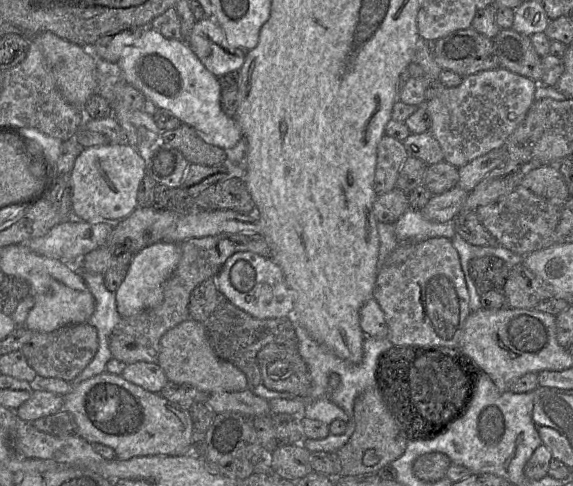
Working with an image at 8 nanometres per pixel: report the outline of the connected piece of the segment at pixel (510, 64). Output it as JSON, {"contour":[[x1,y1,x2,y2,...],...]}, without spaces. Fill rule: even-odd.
{"contour":[[509,28,501,29,492,40,501,68,541,83,542,59,536,53,530,36]]}

